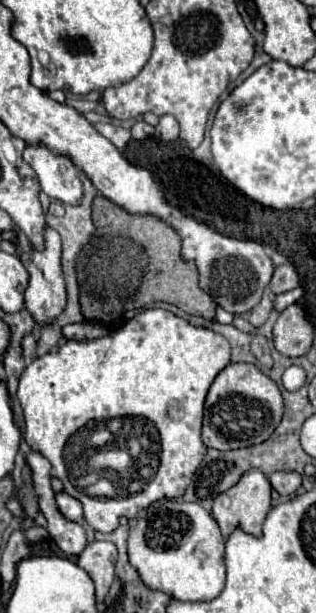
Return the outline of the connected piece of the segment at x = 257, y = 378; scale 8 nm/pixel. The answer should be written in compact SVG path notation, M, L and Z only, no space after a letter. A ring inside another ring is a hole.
M228 364L212 382L204 404L202 442L216 450L234 450L264 442L282 418L282 396L278 386L252 364Z

